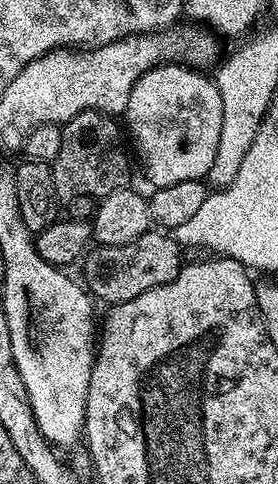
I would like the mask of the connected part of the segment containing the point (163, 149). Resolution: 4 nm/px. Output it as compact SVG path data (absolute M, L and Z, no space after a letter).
M171 62L148 70L136 86L132 86L124 113L124 128L132 144L134 139L142 168L154 188L202 180L213 166L220 141L223 107L217 83L202 75L206 74Z

